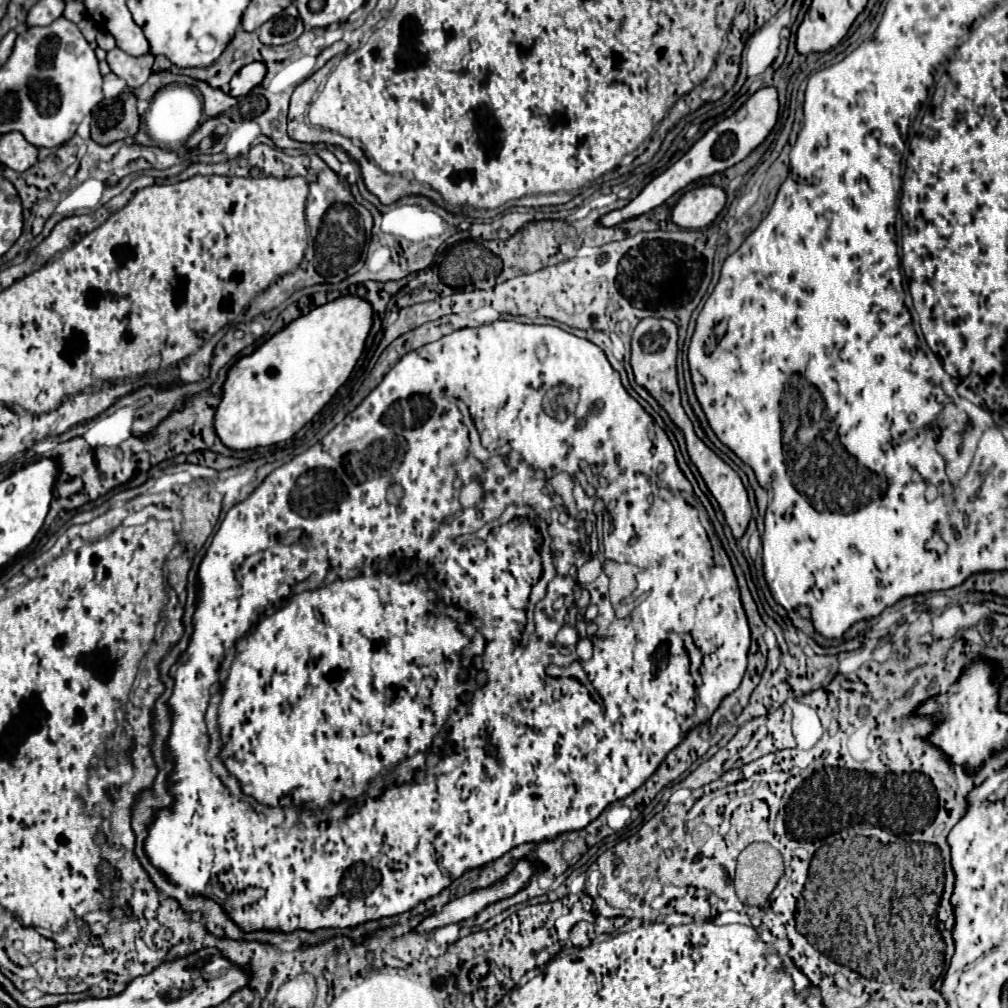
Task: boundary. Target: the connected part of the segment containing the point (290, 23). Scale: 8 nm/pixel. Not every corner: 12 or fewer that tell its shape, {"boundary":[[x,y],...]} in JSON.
{"boundary":[[294,4],[260,26],[268,46],[294,42],[304,22]]}

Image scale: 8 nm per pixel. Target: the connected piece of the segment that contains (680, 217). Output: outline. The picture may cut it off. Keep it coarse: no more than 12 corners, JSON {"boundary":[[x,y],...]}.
{"boundary":[[718,186],[684,192],[672,222],[698,230],[720,214],[726,194]]}

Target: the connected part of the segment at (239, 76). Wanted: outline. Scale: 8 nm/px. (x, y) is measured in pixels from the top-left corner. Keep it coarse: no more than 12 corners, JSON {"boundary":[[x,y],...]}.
{"boundary":[[264,62],[240,68],[230,80],[230,96],[246,96],[262,84]]}

